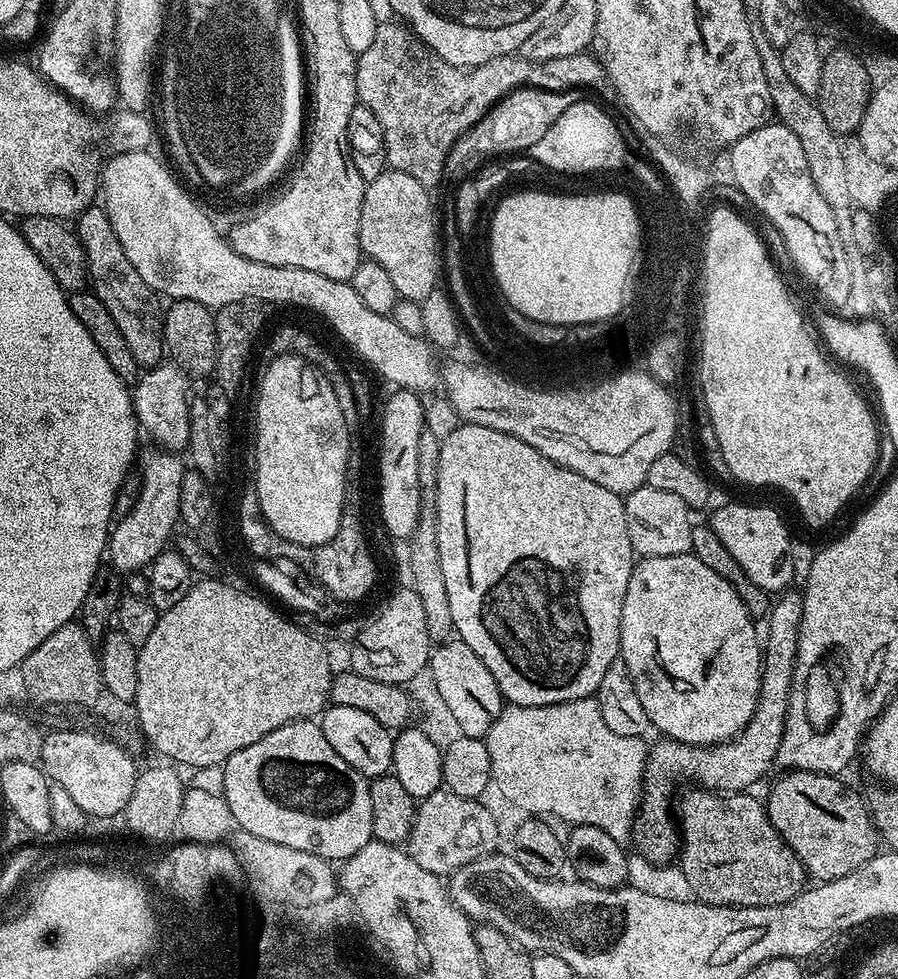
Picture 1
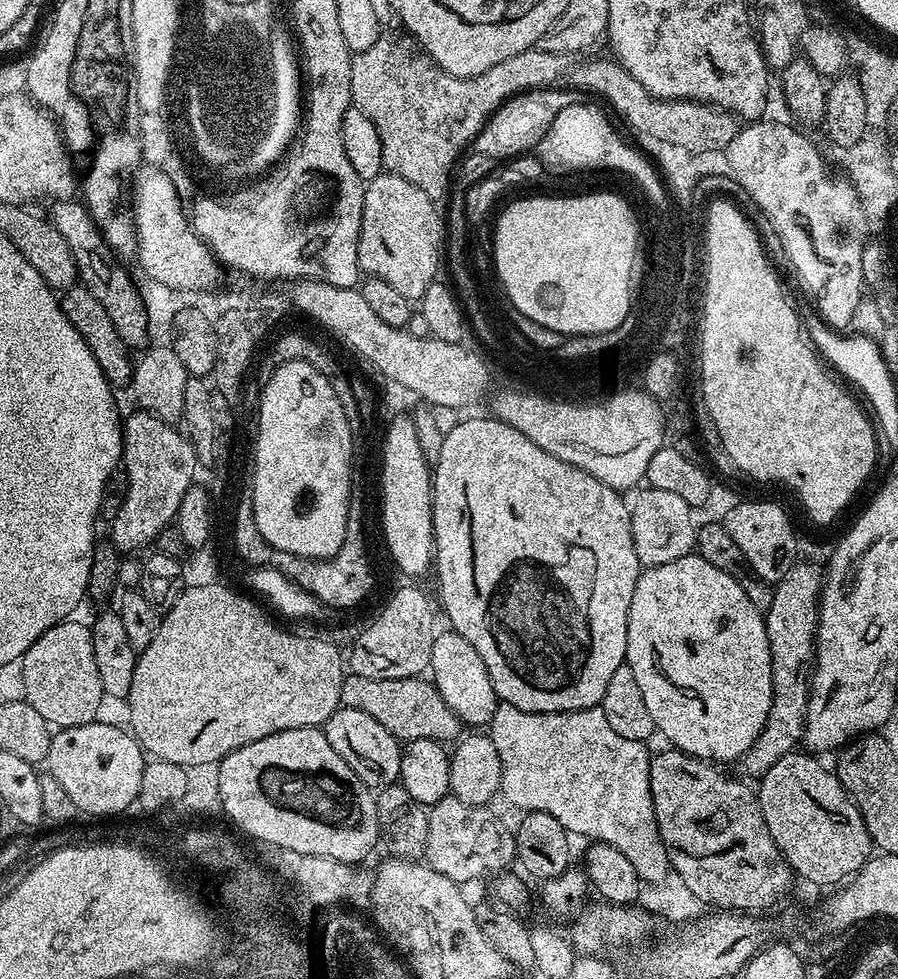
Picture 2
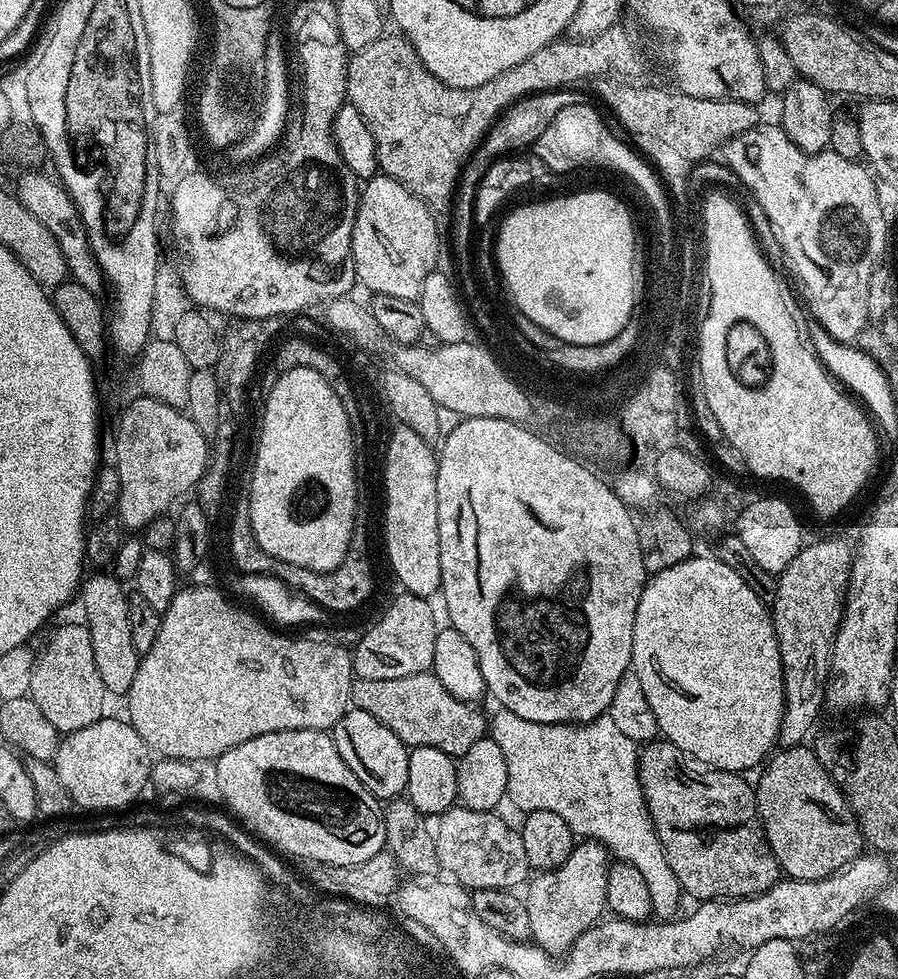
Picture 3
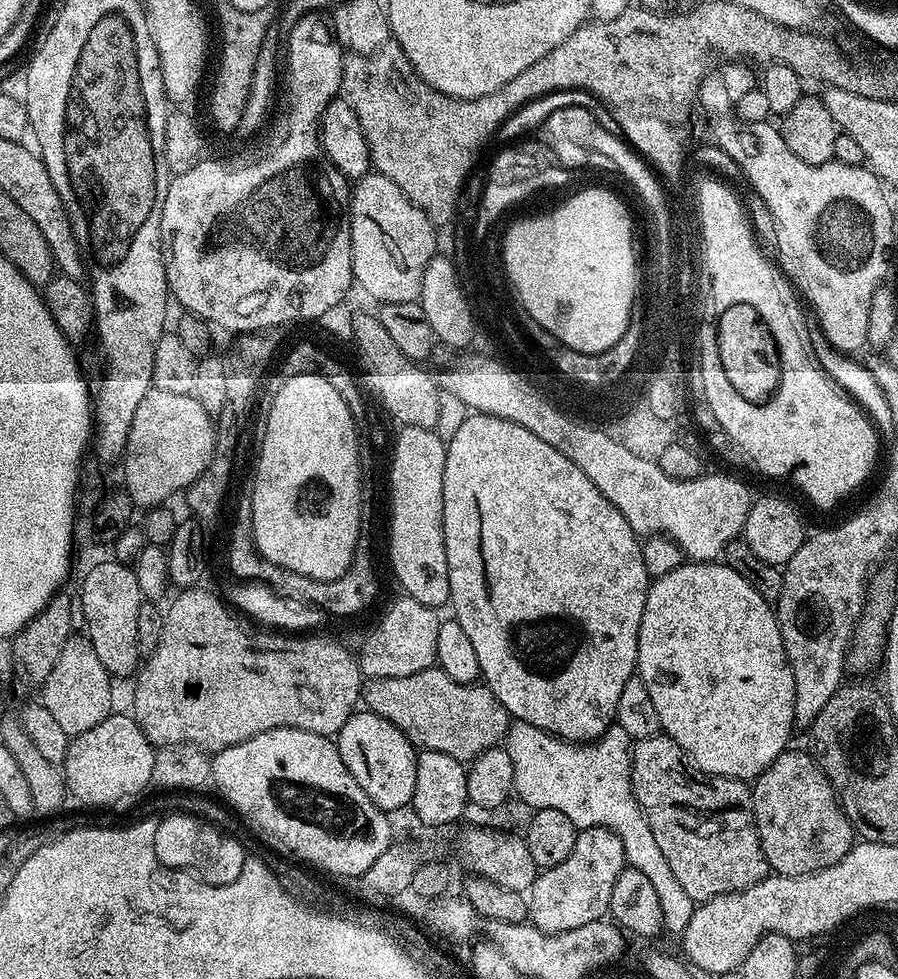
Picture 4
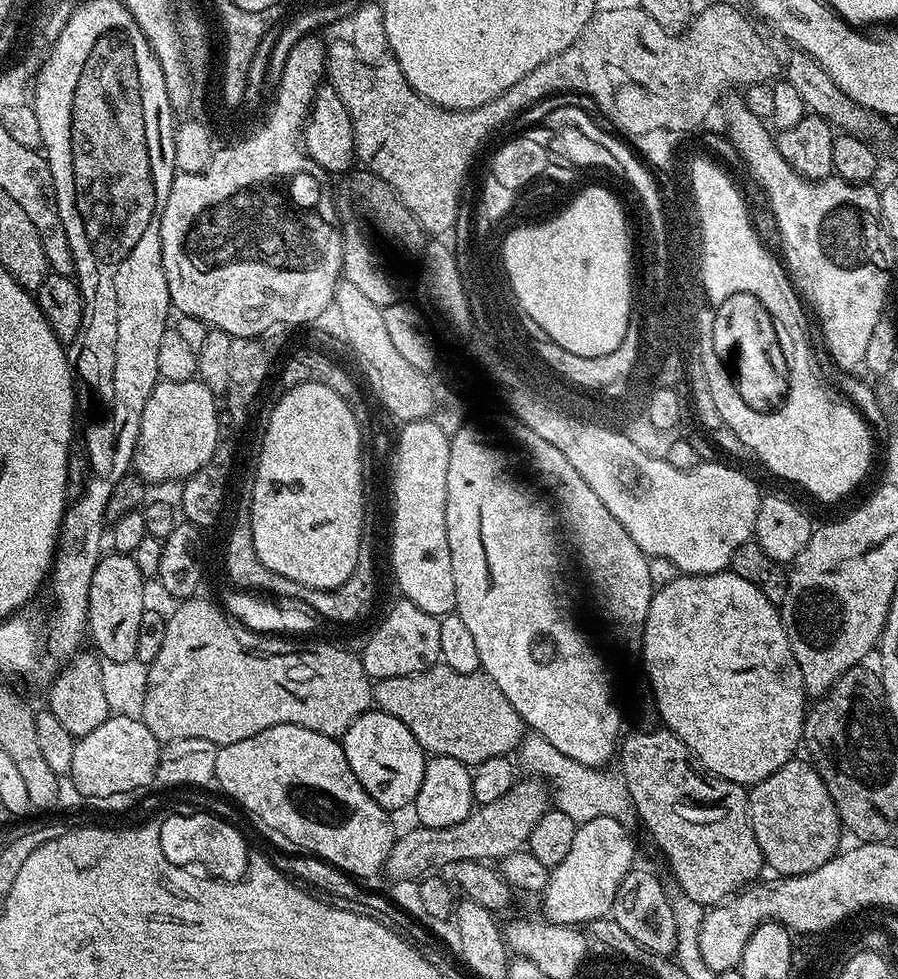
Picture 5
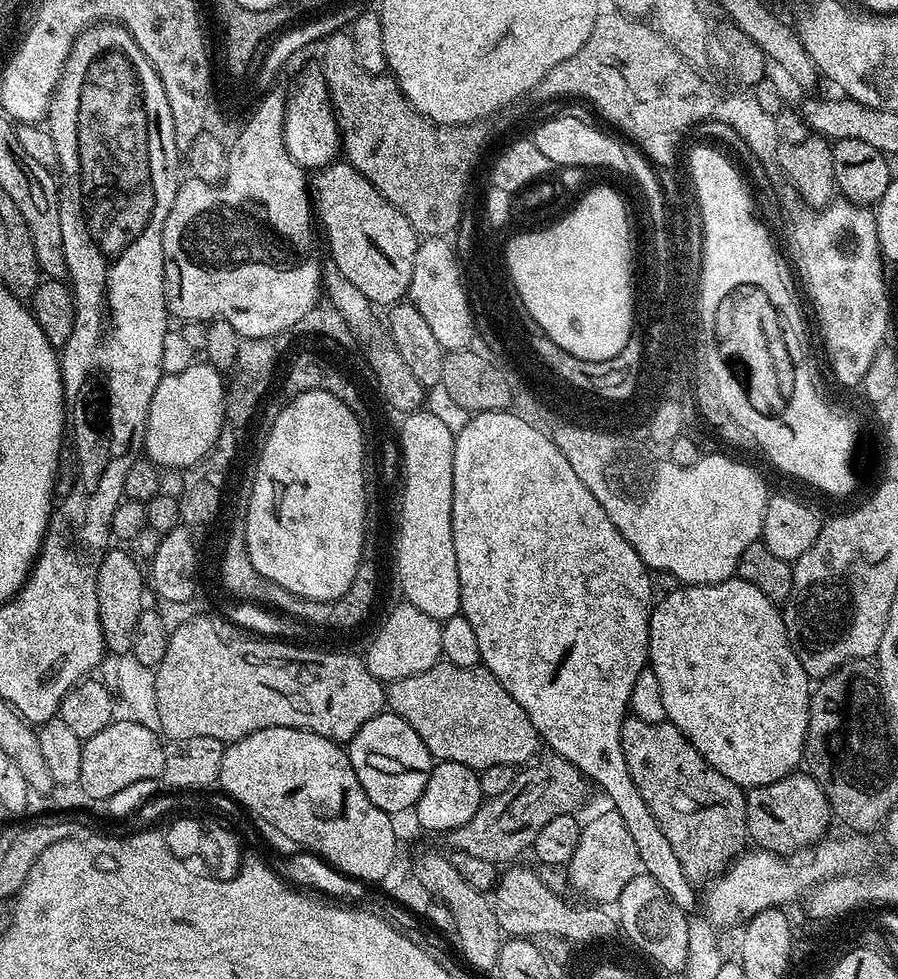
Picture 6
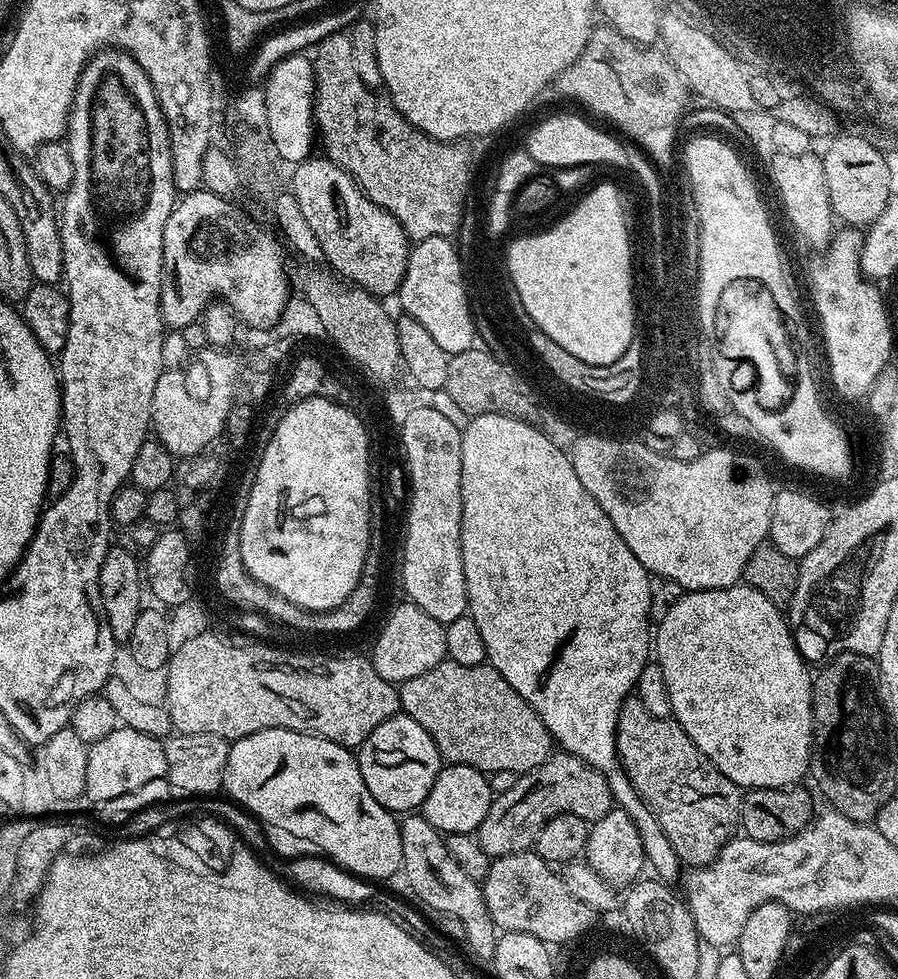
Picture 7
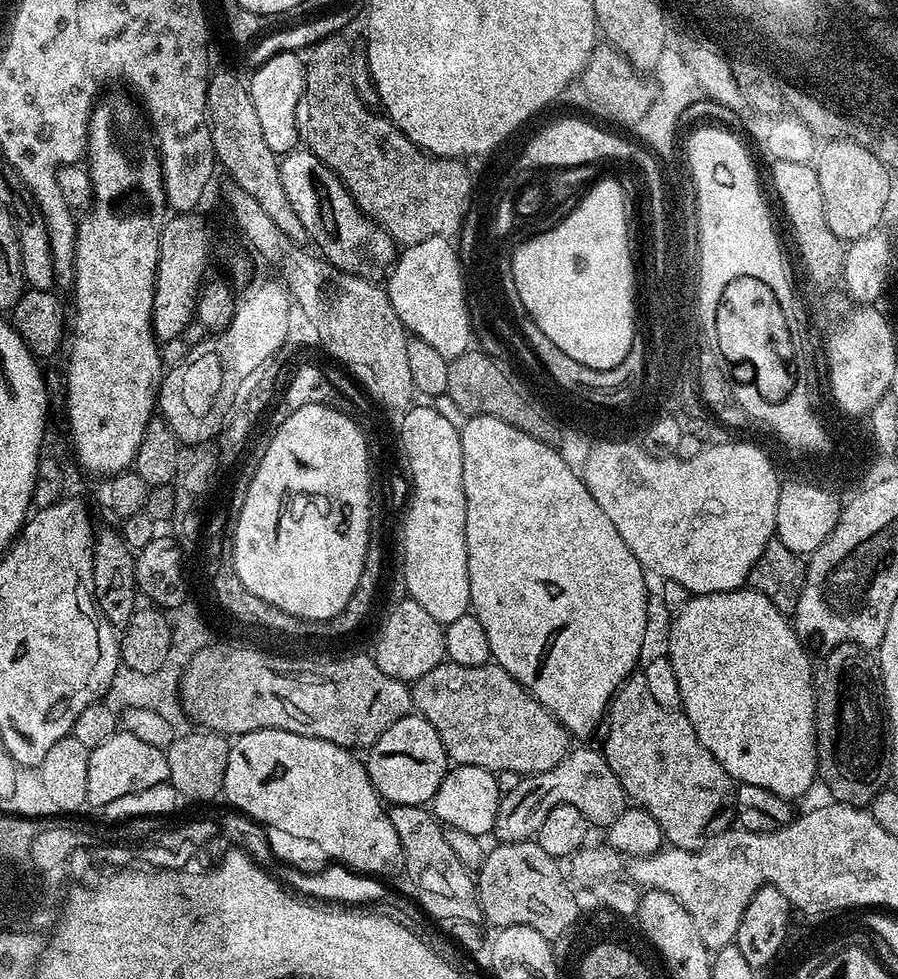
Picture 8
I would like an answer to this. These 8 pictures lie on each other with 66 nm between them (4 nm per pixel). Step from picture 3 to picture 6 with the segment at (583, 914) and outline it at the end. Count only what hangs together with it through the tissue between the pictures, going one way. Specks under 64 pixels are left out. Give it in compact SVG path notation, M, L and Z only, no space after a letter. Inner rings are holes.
M614 810L607 811L598 813L589 824L581 827L578 850L574 850L574 858L566 866L571 891L581 892L585 896L583 899L588 902L619 900L622 886L642 872L634 838L630 838L630 830L626 830L622 814Z

